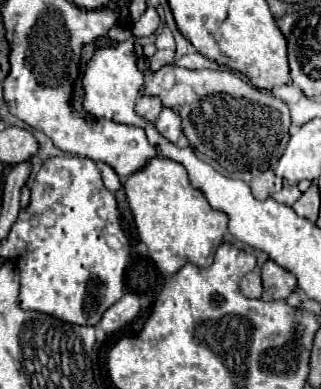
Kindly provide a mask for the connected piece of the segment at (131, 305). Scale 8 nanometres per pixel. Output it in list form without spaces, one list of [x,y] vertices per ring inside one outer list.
[[[126,292],[116,304],[112,304],[102,320],[100,320],[100,328],[106,332],[106,334],[112,334],[116,330],[120,330],[124,324],[132,322],[140,312],[140,302],[138,302],[138,296],[132,296],[132,292]]]

